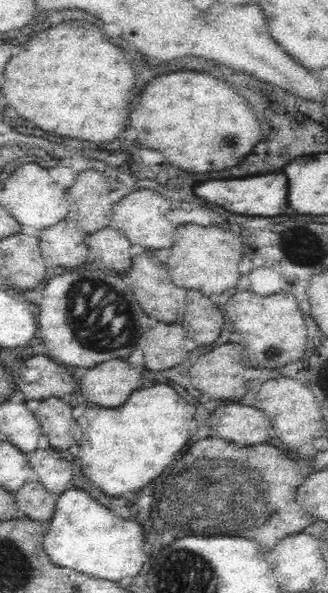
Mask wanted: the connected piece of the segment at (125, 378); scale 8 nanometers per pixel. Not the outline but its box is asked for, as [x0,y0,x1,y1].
[77,360,142,408]

